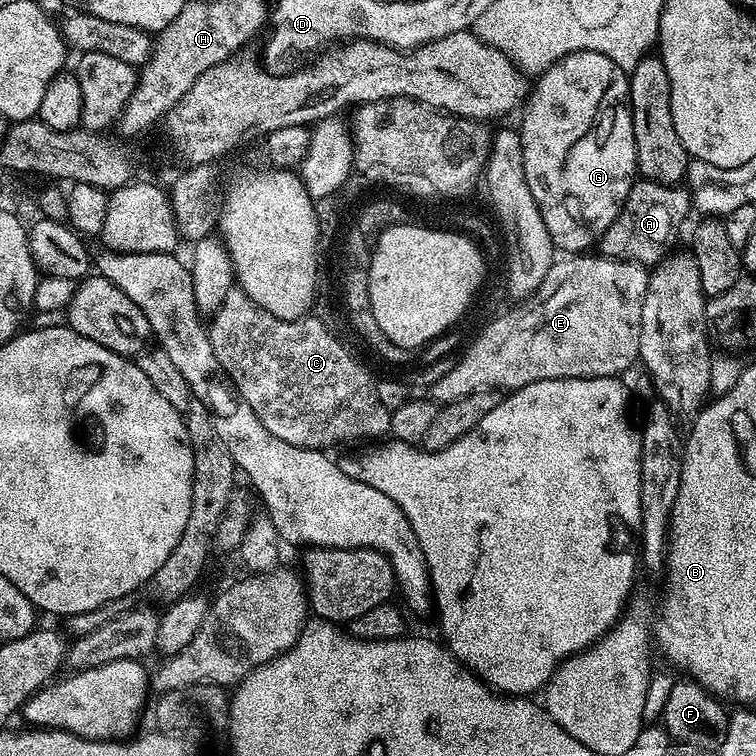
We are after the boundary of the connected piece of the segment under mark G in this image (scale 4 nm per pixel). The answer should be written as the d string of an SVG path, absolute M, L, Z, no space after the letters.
M575 52L569 56L563 56L558 62L554 62L545 72L535 77L530 91L523 105L524 121L518 124L520 141L522 142L522 166L526 170L526 186L530 186L530 194L534 194L534 202L538 202L538 210L542 214L542 222L546 222L546 230L552 239L553 249L564 254L584 254L588 248L595 245L606 234L610 222L618 218L618 214L624 205L624 199L630 194L632 185L638 179L636 167L636 147L634 146L634 126L632 125L632 110L628 103L628 77L629 73L623 72L615 62L604 54L597 52Z

